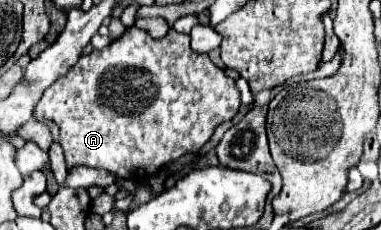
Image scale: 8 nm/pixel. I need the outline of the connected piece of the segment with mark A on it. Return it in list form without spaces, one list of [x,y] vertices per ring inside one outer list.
[[[136,26],[127,28],[121,38],[109,43],[105,49],[101,51],[91,51],[89,55],[85,55],[83,59],[79,59],[69,71],[67,75],[63,75],[61,79],[57,79],[57,83],[53,83],[53,87],[49,87],[39,105],[35,107],[35,117],[37,119],[51,119],[53,123],[57,123],[59,127],[59,133],[61,133],[61,147],[65,151],[65,161],[67,161],[67,171],[73,171],[75,167],[101,167],[105,171],[111,171],[115,177],[121,177],[121,179],[135,179],[135,181],[141,181],[141,179],[147,179],[151,177],[153,173],[157,173],[163,165],[183,157],[185,153],[197,153],[213,135],[215,127],[223,121],[231,121],[237,111],[241,107],[241,99],[239,99],[239,91],[235,87],[235,79],[227,77],[225,71],[221,71],[219,67],[215,67],[211,63],[211,59],[207,55],[199,55],[195,51],[191,51],[189,47],[189,35],[183,35],[183,33],[177,33],[177,31],[169,31],[163,39],[153,39],[149,37],[147,33]]]

